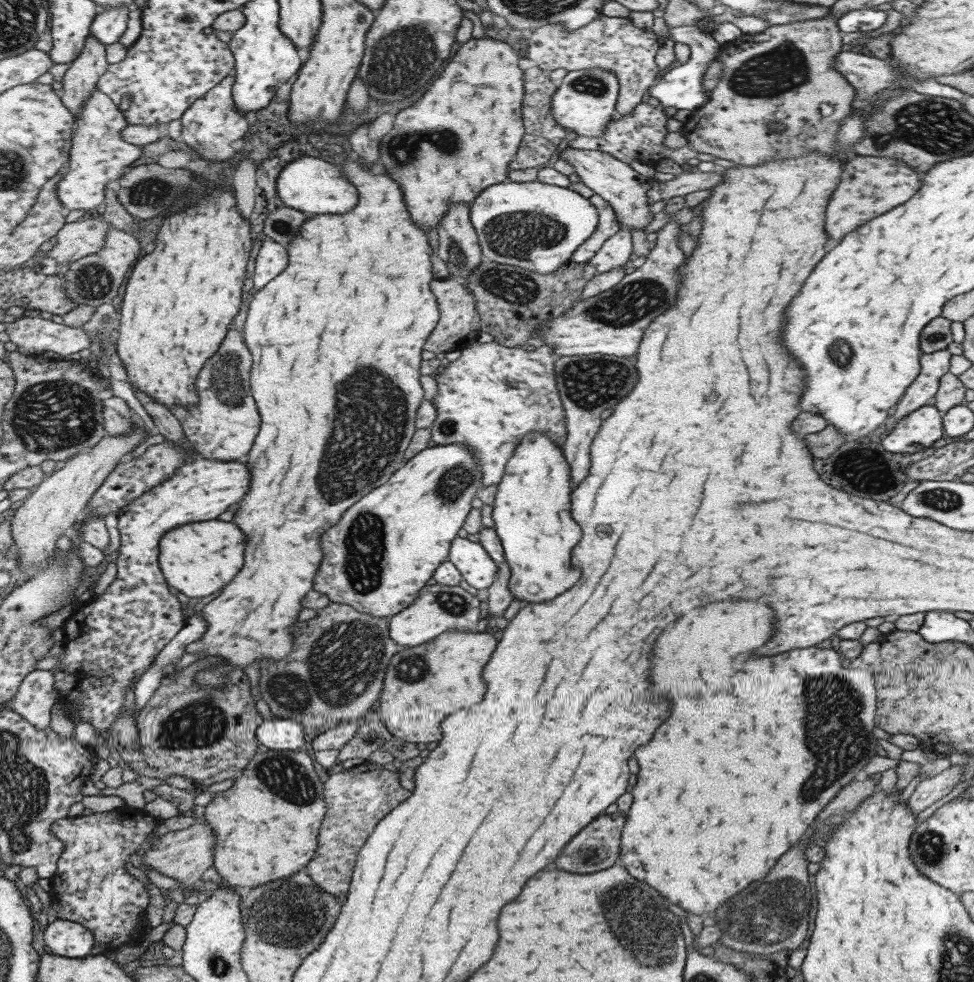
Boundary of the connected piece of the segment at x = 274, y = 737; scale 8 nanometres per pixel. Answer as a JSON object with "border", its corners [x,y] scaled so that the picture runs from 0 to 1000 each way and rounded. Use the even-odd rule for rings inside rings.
{"border":[[[279,731],[269,734],[262,742],[265,758],[276,764],[310,764],[313,741],[299,732]]]}

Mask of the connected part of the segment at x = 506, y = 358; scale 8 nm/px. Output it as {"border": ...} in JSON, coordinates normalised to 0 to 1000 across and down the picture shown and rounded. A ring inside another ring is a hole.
{"border":[[[486,348],[473,357],[473,362],[457,375],[452,375],[445,383],[449,393],[449,404],[443,407],[448,414],[447,428],[440,434],[443,450],[475,452],[484,458],[489,475],[493,479],[493,497],[510,493],[516,486],[518,475],[535,446],[543,440],[555,440],[568,452],[577,455],[580,450],[580,423],[570,391],[569,370],[573,364],[565,352],[553,352],[547,357],[537,354],[522,354],[510,348]]]}

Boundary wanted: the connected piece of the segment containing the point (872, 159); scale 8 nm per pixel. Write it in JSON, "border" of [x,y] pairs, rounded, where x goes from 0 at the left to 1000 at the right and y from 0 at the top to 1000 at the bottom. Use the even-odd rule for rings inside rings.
{"border":[[[878,157],[870,158],[868,161],[861,186],[851,200],[853,204],[847,212],[847,238],[853,246],[859,246],[870,236],[927,208],[946,189],[946,176],[937,174],[931,166],[923,162]]]}

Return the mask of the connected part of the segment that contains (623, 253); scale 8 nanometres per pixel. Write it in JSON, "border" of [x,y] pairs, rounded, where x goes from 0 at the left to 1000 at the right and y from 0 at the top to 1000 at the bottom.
{"border":[[[636,234],[619,246],[619,251],[605,263],[605,268],[611,272],[612,279],[625,277],[629,273],[645,271],[650,263],[648,258],[648,239],[642,234]]]}

